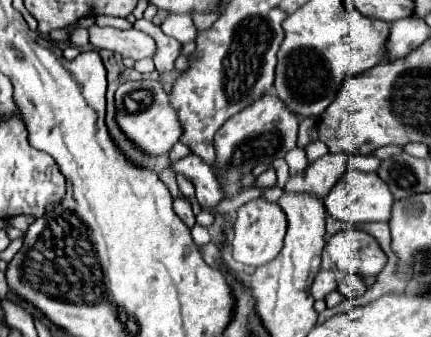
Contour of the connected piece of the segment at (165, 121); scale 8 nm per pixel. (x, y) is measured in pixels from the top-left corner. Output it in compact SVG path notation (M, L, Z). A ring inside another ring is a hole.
M137 80L137 82L125 82L115 92L115 122L121 128L121 132L127 136L127 140L133 142L133 146L147 156L159 156L167 154L175 142L179 142L181 136L181 124L177 120L175 110L171 108L169 94L163 90L163 86L157 80Z

